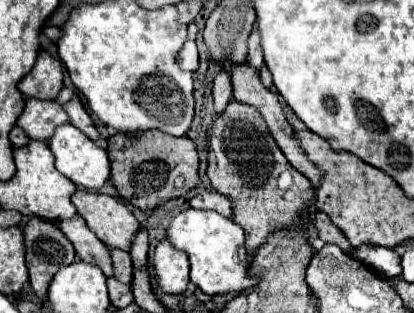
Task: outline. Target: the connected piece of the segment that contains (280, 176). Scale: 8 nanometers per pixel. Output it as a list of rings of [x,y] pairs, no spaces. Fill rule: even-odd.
[[[229,101],[223,113],[219,113],[213,123],[209,125],[209,167],[207,177],[215,191],[227,195],[233,201],[233,221],[239,223],[245,229],[245,247],[249,255],[259,249],[265,243],[265,237],[277,229],[285,229],[299,221],[305,209],[315,209],[313,199],[313,187],[305,175],[301,175],[281,153],[279,145],[275,143],[273,135],[269,133],[265,121],[261,121],[261,115],[257,115],[257,109],[249,105],[241,105],[239,101]]]

